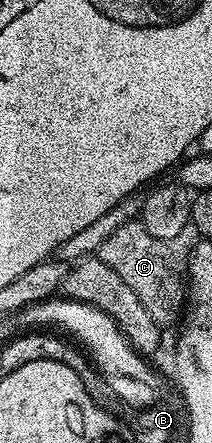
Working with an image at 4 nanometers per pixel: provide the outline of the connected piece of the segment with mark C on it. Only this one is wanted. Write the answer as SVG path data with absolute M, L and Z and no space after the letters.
M130 220L115 228L115 232L111 232L107 240L103 240L95 255L103 260L103 264L107 264L107 268L119 272L123 284L127 284L127 288L131 288L131 292L139 296L139 304L143 304L143 308L151 312L151 320L155 320L162 328L168 328L177 317L182 317L183 307L187 302L182 271L180 274L173 267L173 262L165 250L168 250L166 243L151 236L151 232L147 232L147 228L143 228L139 220Z

